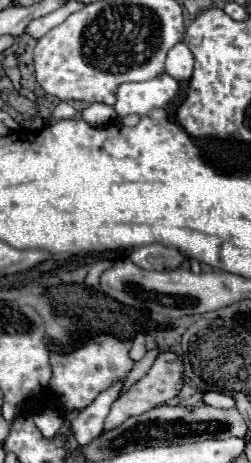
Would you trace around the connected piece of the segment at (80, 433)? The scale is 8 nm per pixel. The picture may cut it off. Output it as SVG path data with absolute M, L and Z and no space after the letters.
M114 381L106 391L102 391L94 399L94 403L90 403L84 411L80 411L80 415L70 423L70 429L80 447L86 447L92 439L96 439L102 433L104 419L110 411L110 405L118 399L122 385L124 381Z

